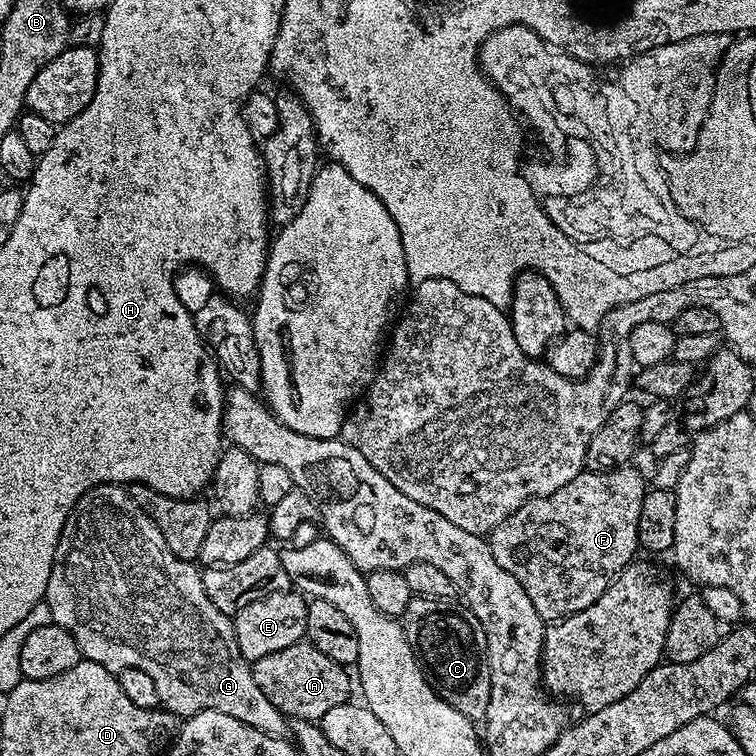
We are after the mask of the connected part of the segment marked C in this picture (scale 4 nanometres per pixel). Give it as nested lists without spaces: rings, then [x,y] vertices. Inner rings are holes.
[[[413,596],[411,602],[406,606],[402,623],[412,651],[422,661],[427,679],[440,693],[441,700],[452,704],[459,712],[465,712],[474,722],[483,721],[490,698],[490,674],[484,650],[484,631],[478,618],[474,618],[472,611],[455,599],[435,600],[425,596]]]

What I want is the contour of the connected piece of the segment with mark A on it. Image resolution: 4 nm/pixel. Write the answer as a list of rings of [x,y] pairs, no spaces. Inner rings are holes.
[[[301,642],[294,646],[286,646],[286,650],[278,650],[274,654],[266,654],[262,658],[251,661],[254,682],[258,682],[258,690],[284,716],[292,720],[311,720],[319,722],[326,710],[334,710],[334,706],[349,703],[348,696],[354,692],[354,680],[348,677],[349,669],[343,664],[326,658],[313,644]]]

